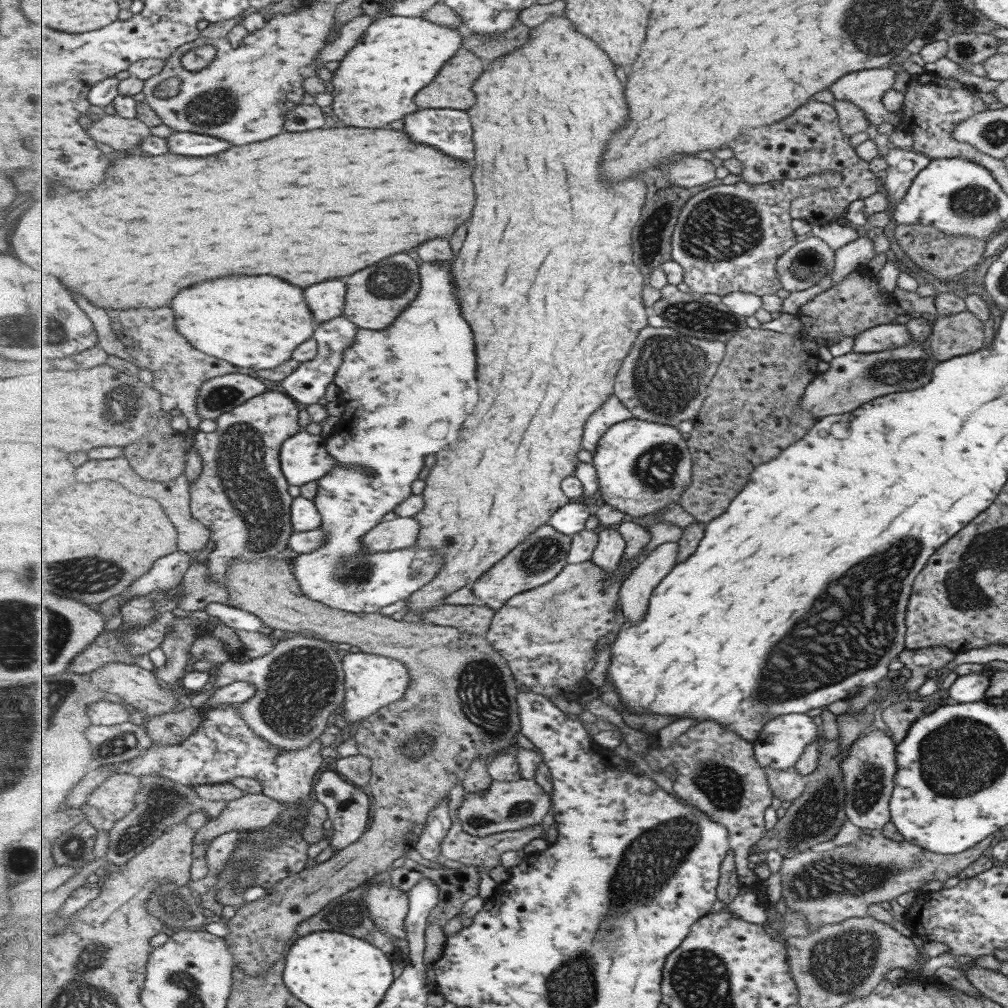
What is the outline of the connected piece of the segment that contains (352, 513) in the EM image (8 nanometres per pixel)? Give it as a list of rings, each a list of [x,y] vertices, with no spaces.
[[[453,262],[423,264],[423,284],[417,298],[396,322],[386,330],[373,331],[360,328],[355,345],[345,350],[343,363],[335,375],[338,401],[344,405],[341,423],[335,433],[326,438],[325,448],[337,460],[331,474],[320,478],[315,504],[322,514],[325,530],[329,532],[321,547],[295,558],[295,576],[305,594],[334,609],[355,614],[377,613],[394,602],[406,600],[433,578],[445,566],[443,555],[433,547],[419,547],[365,553],[363,536],[373,530],[389,512],[395,510],[413,494],[411,486],[419,480],[425,458],[441,452],[447,444],[457,440],[465,418],[475,412],[479,404],[477,382],[477,346],[471,324],[461,314],[457,284],[451,277]]]

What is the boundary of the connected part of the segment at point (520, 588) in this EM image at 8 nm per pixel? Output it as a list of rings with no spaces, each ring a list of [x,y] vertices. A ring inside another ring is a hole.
[[[549,523],[540,526],[502,561],[499,561],[481,578],[470,584],[475,596],[478,596],[480,603],[498,611],[503,609],[503,606],[506,606],[507,602],[510,602],[511,598],[517,594],[539,588],[543,584],[549,584],[569,564],[567,558],[571,552],[572,541],[572,537],[559,532]]]

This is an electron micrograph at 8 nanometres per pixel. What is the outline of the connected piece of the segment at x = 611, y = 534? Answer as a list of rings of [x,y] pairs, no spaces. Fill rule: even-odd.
[[[617,527],[599,529],[599,542],[592,560],[605,571],[605,582],[609,583],[610,576],[617,572],[617,564],[623,558],[626,548],[627,541]]]

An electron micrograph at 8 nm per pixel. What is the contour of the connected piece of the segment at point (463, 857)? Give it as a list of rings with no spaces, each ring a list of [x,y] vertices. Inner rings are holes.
[[[459,778],[459,782],[451,788],[451,792],[448,794],[453,826],[451,826],[451,830],[447,832],[447,836],[443,838],[442,852],[446,857],[451,857],[456,861],[459,860],[459,862],[462,862],[465,865],[473,865],[475,867],[480,866],[487,871],[493,870],[493,868],[497,868],[497,866],[502,865],[501,854],[505,854],[505,852],[509,852],[509,850],[523,850],[523,848],[525,848],[531,840],[535,840],[535,838],[542,838],[541,836],[545,834],[543,824],[521,830],[503,831],[502,833],[490,834],[484,837],[467,833],[467,831],[463,829],[463,825],[461,825],[461,822],[459,818],[457,818],[456,814],[456,810],[461,806],[464,796],[464,788],[461,779],[464,778]]]

